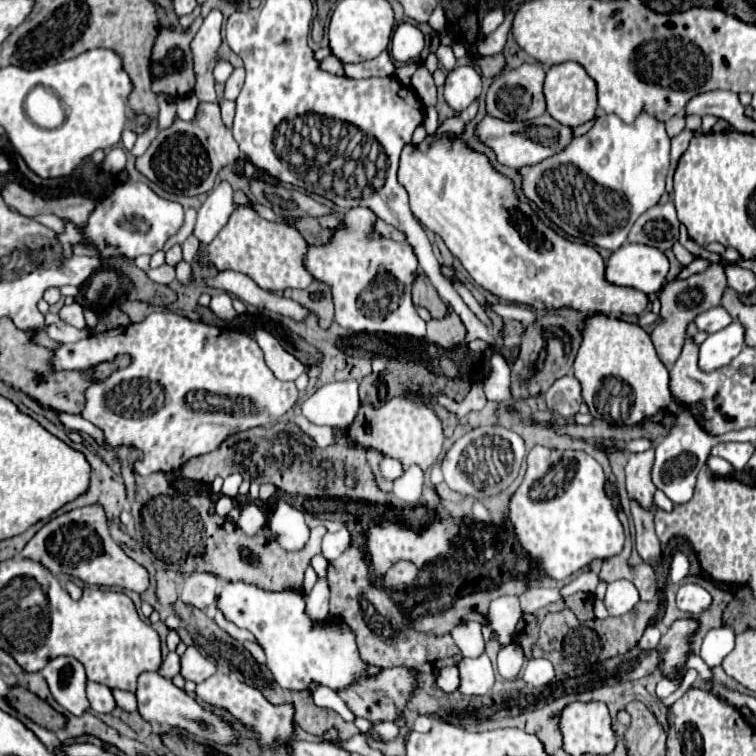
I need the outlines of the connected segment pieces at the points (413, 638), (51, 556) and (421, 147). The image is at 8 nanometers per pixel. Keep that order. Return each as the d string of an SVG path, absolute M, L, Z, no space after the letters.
M348 547L328 565L328 585L330 613L346 619L350 629L356 633L356 645L364 663L380 669L404 665L420 673L438 673L440 669L462 661L462 653L450 635L436 637L430 633L416 633L396 603L384 595L376 595L376 589L368 589L368 563L358 547Z
M100 505L72 509L60 517L54 517L26 543L20 555L24 559L32 559L44 565L54 575L68 573L88 585L106 585L106 587L118 585L136 593L142 593L148 587L146 569L140 567L136 561L132 561L130 557L126 557L120 545L116 545L114 539L110 537L106 515L100 509Z
M472 103L472 105L470 105L468 109L464 109L462 113L454 115L454 117L446 117L446 119L438 125L436 133L424 137L422 143L418 143L418 145L412 145L412 143L404 145L404 153L400 155L398 181L400 181L400 185L402 185L402 187L408 191L408 195L410 195L410 209L412 209L412 213L416 215L416 219L418 219L426 229L430 229L430 231L434 231L436 235L440 235L442 241L446 243L446 247L450 249L450 253L460 259L460 263L462 263L464 269L470 273L470 277L472 277L478 285L482 285L486 291L490 291L492 295L496 295L496 297L502 299L502 301L512 301L512 303L520 303L520 305L530 305L530 307L534 307L534 309L562 309L562 307L568 307L568 309L576 309L576 311L582 311L582 313L604 313L604 315L614 315L614 317L618 317L618 315L640 315L640 313L644 313L646 307L648 307L648 297L646 297L644 293L640 293L638 289L620 287L620 285L608 283L606 277L604 277L604 259L602 259L602 255L596 251L596 247L586 245L586 243L574 243L574 241L570 241L566 237L558 235L558 233L551 228L546 227L543 222L536 223L536 221L532 221L536 224L536 229L530 229L530 231L528 231L528 233L536 233L536 239L534 239L536 243L532 243L530 239L528 239L528 241L522 239L522 233L516 229L516 225L514 225L514 221L512 221L512 211L517 209L517 211L522 213L525 217L528 217L528 219L541 220L531 208L530 203L525 202L523 206L520 204L518 193L516 193L516 189L514 189L514 181L508 179L506 175L498 173L498 171L492 167L490 159L488 159L484 153L478 153L478 151L470 149L470 147L464 143L464 139L462 139L464 129L466 129L466 125L476 117L476 111L478 111L478 103Z

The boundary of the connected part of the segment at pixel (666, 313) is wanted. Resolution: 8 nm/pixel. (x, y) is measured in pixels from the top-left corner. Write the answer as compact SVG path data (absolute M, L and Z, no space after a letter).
M710 265L704 273L692 275L688 279L666 281L666 285L662 287L662 291L658 295L660 305L662 305L662 311L660 311L662 321L654 327L654 331L650 335L652 343L656 347L656 353L666 367L672 367L676 363L676 359L680 357L680 349L682 349L684 339L686 339L688 323L692 323L696 315L720 305L724 289L726 289L726 277L724 277L722 265Z

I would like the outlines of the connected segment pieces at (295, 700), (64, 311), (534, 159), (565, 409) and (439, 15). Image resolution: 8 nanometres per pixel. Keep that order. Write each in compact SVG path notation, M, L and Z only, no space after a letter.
M268 685L268 695L266 699L272 703L290 703L296 709L296 725L302 727L308 733L314 735L324 735L328 729L336 729L338 733L358 733L354 723L344 721L336 711L316 707L312 701L312 693L292 693L288 689L280 689L280 693L274 693L274 685Z
M80 303L64 305L64 307L58 311L58 317L60 317L62 321L66 321L68 325L72 325L72 327L78 327L78 329L84 329L84 327L86 327L84 307L82 307Z
M544 113L542 117L536 117L532 121L524 121L524 123L520 123L520 121L506 123L506 121L486 115L484 121L478 125L478 135L484 143L488 143L494 149L500 163L514 167L514 169L522 169L524 165L536 165L536 163L564 151L570 145L570 141L574 139L572 127L560 125L548 113Z
M564 375L558 381L552 383L552 387L546 391L546 405L552 413L558 413L562 417L572 417L578 413L582 403L580 395L580 383L574 375Z
M438 5L436 9L434 9L434 13L432 13L432 17L430 17L430 27L434 29L434 31L438 31L438 33L444 33L444 29L446 29L446 17L444 17L444 9Z

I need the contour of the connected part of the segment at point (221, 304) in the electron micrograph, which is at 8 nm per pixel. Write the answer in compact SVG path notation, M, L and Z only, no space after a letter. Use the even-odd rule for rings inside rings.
M218 293L218 295L212 295L212 301L210 301L210 309L228 325L234 317L236 317L236 311L232 307L232 299L228 293Z

